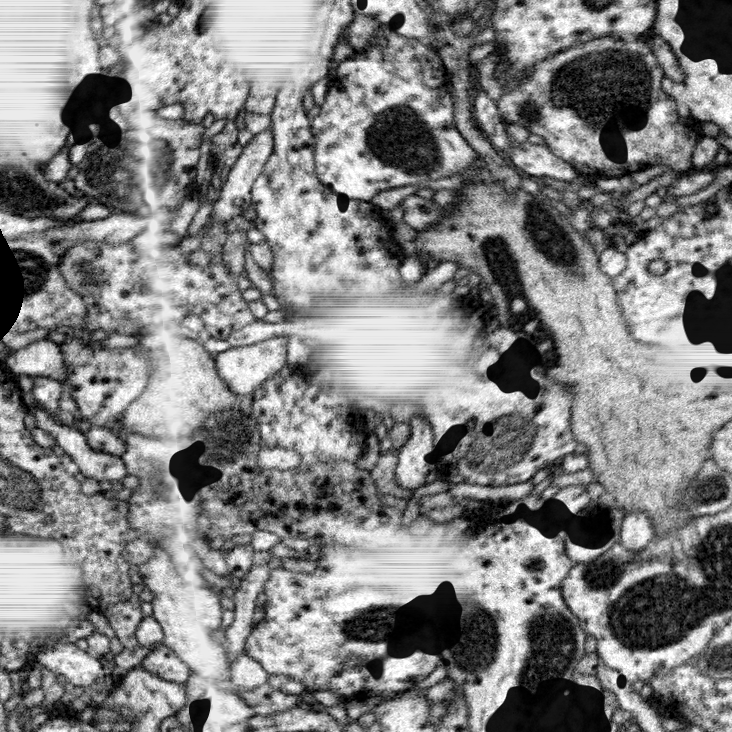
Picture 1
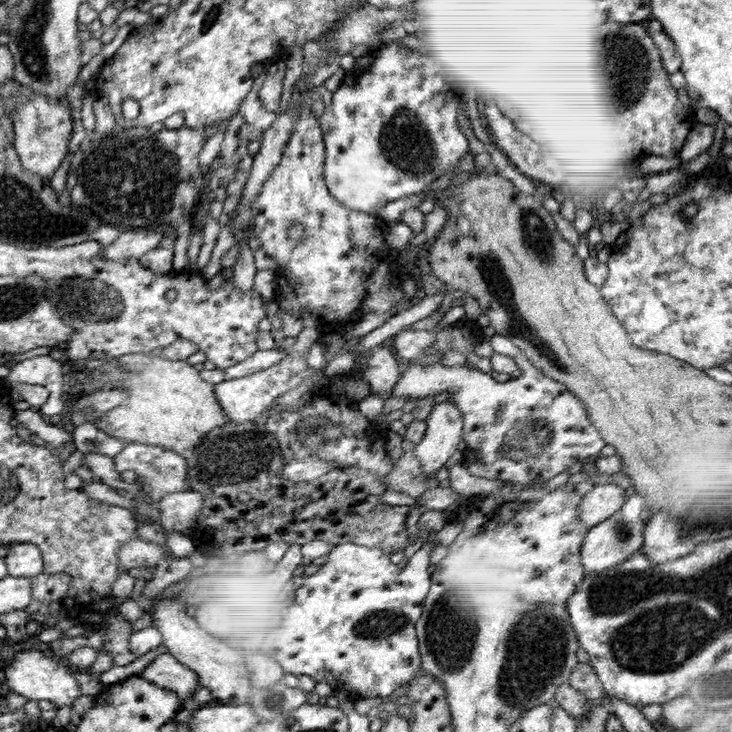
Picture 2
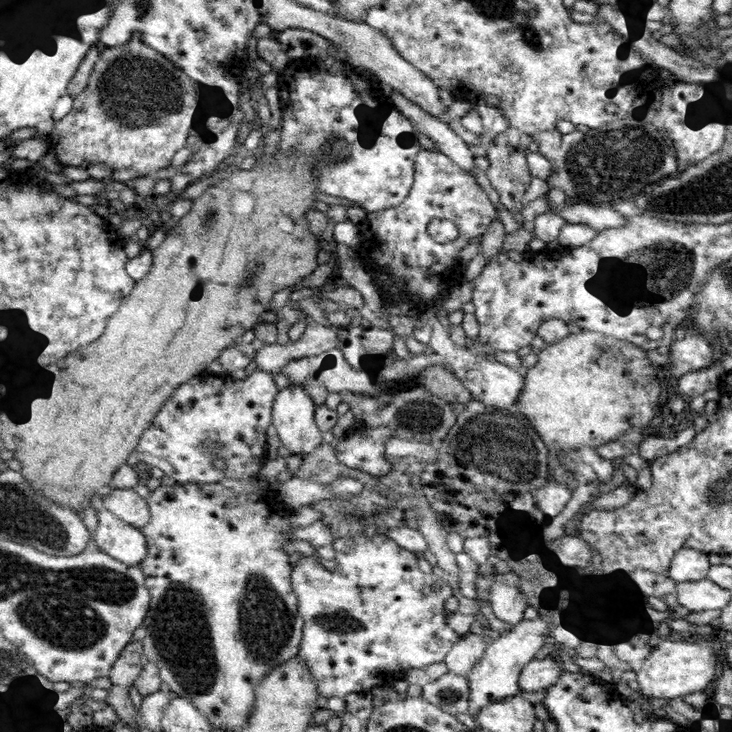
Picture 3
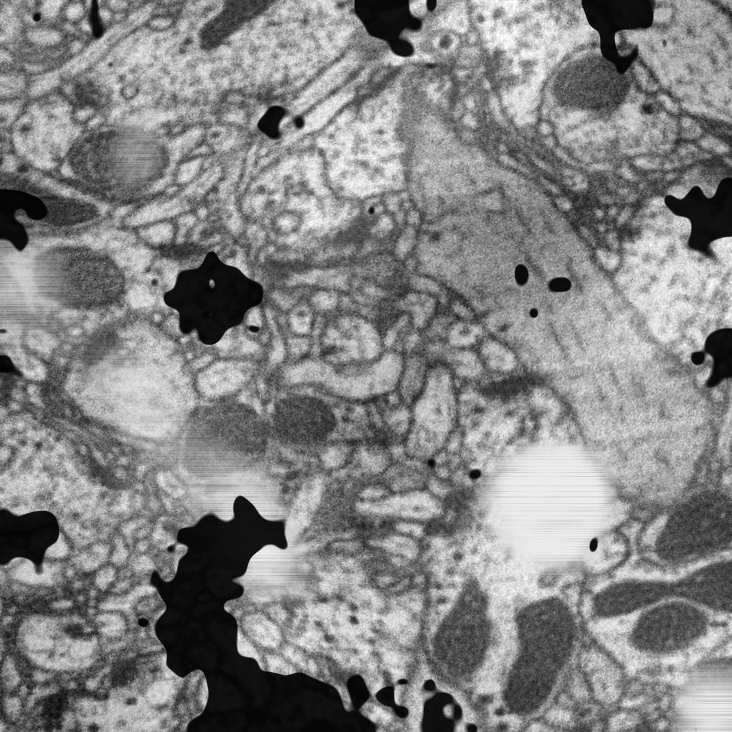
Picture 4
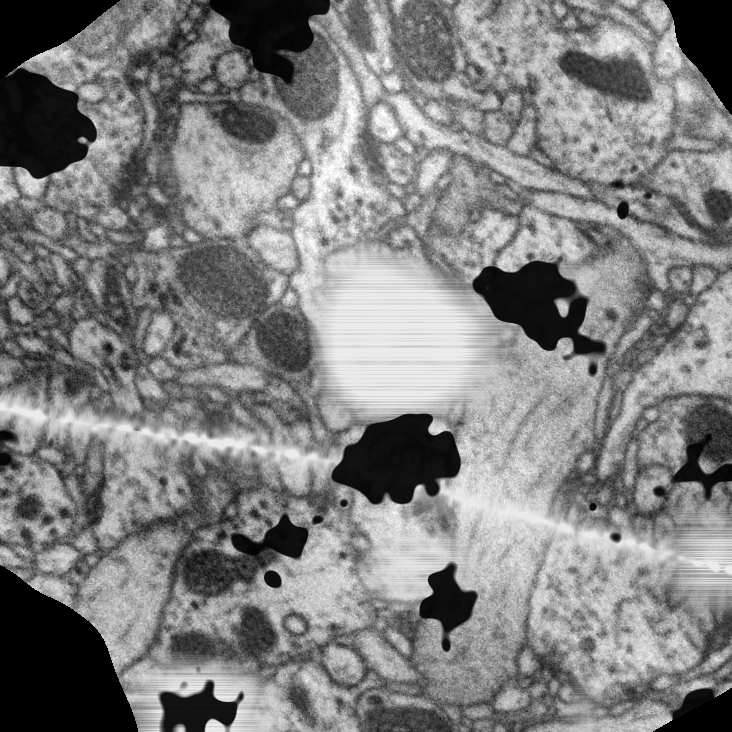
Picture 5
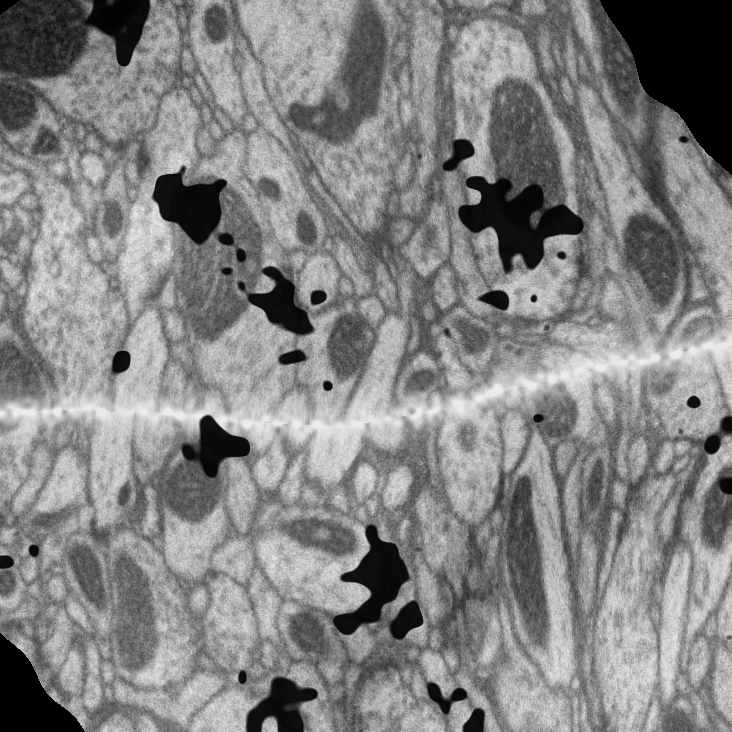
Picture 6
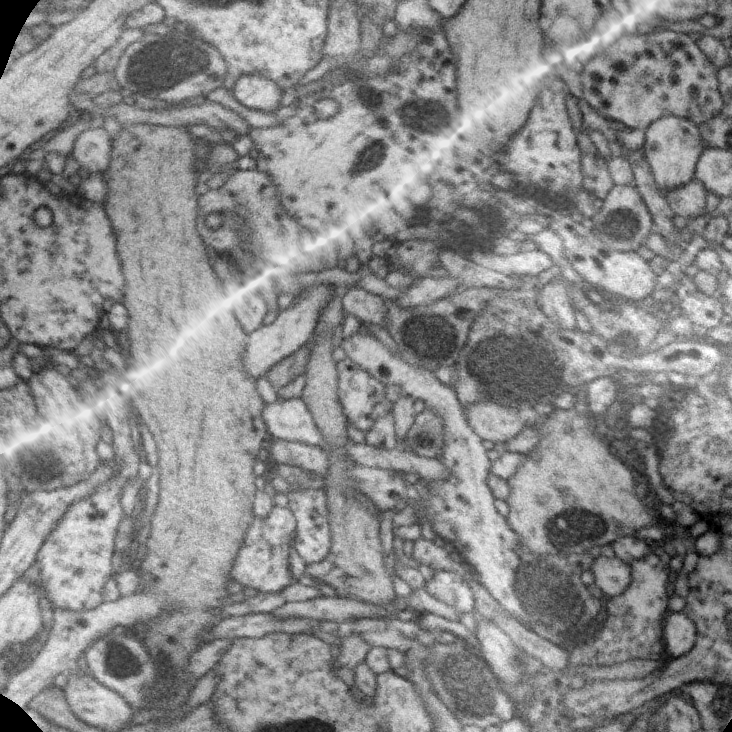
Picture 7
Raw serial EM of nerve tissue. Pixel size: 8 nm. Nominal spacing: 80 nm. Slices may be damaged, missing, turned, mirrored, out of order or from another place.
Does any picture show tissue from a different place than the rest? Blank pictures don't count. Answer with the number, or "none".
6

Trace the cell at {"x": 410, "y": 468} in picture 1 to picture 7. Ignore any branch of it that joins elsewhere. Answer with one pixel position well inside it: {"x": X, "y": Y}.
{"x": 288, "y": 332}

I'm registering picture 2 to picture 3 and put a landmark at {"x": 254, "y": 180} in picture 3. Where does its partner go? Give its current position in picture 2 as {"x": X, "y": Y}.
{"x": 488, "y": 179}

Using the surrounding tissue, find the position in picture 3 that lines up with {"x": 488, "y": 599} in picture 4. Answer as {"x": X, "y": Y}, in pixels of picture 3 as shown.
{"x": 237, "y": 574}

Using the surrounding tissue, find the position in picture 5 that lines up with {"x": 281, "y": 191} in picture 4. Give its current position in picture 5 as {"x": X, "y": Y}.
{"x": 465, "y": 212}

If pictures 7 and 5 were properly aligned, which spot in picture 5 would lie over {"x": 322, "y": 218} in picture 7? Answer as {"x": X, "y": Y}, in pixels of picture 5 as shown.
{"x": 338, "y": 520}

